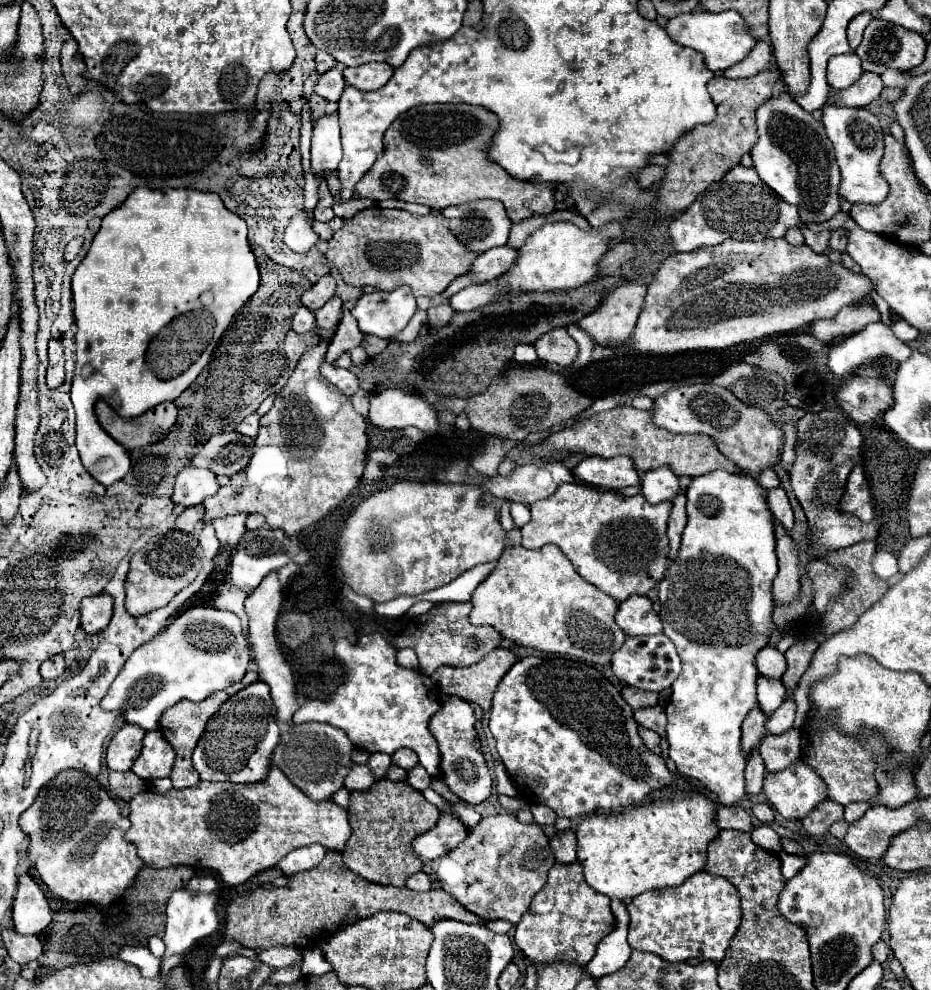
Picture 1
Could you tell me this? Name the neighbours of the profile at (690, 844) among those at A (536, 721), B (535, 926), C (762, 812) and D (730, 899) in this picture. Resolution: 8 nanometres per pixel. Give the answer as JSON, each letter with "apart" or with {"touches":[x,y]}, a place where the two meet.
{"A":{"touches":[588,814]},"B":{"touches":[589,884]},"C":"apart","D":{"touches":[669,886]}}

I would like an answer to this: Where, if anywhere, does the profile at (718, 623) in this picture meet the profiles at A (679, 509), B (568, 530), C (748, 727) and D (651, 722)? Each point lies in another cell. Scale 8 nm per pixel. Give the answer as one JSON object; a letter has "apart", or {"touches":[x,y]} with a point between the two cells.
{"A":{"touches":[684,527]},"B":{"touches":[664,574]},"C":{"touches":[741,730]},"D":{"touches":[666,718]}}

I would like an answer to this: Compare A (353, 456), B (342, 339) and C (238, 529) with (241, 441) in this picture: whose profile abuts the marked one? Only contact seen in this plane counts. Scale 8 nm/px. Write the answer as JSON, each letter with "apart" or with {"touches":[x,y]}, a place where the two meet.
{"A":{"touches":[247,462]},"B":"apart","C":"apart"}

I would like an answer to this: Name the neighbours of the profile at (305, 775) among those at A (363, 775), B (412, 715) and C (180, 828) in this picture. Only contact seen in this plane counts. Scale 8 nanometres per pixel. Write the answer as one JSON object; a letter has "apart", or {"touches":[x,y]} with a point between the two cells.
{"A":{"touches":[347,774]},"B":{"touches":[332,726]},"C":{"touches":[299,787]}}

